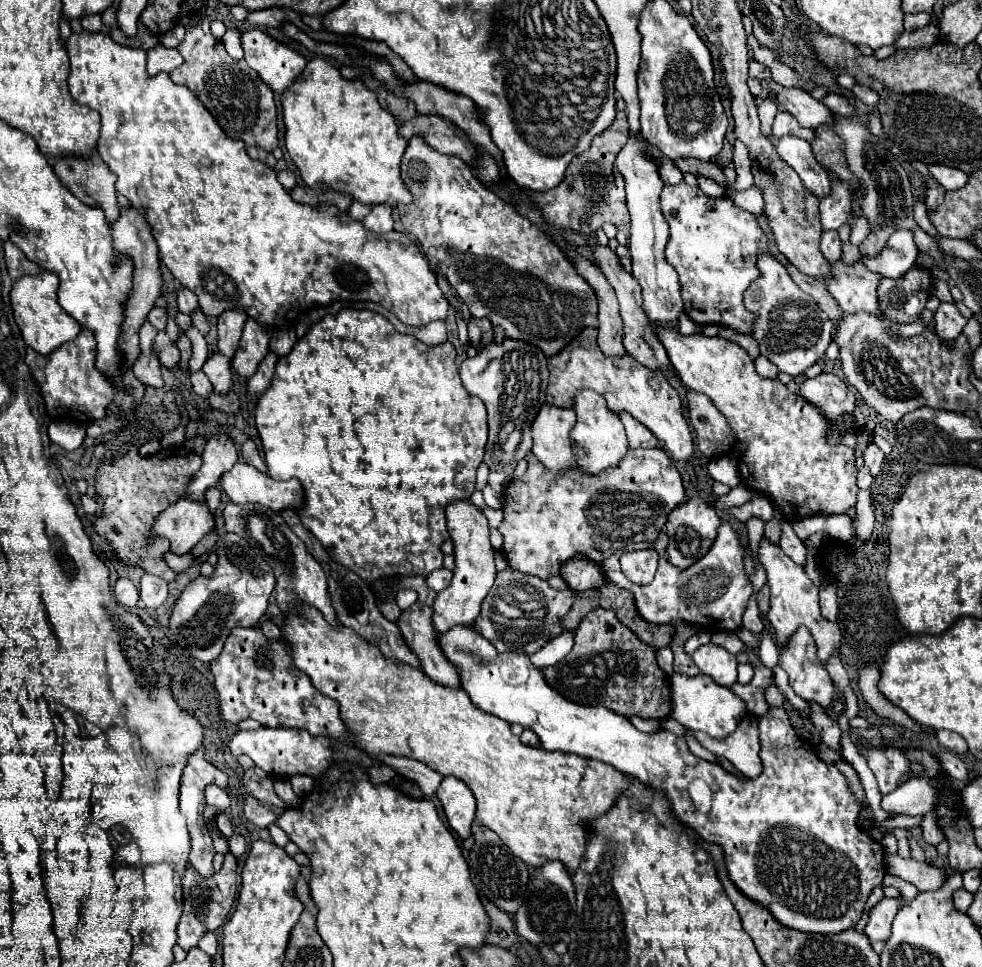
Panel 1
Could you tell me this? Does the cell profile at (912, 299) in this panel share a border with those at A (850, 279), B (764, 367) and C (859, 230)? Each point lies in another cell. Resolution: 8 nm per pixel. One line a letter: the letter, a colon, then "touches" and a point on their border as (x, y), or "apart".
A: touches (878, 297)
B: apart
C: apart

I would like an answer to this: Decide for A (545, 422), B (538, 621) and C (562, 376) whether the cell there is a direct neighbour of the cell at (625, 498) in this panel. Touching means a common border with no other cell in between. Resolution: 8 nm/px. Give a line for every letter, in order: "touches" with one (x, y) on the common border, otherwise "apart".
A: touches (549, 468)
B: touches (526, 574)
C: touches (666, 451)

